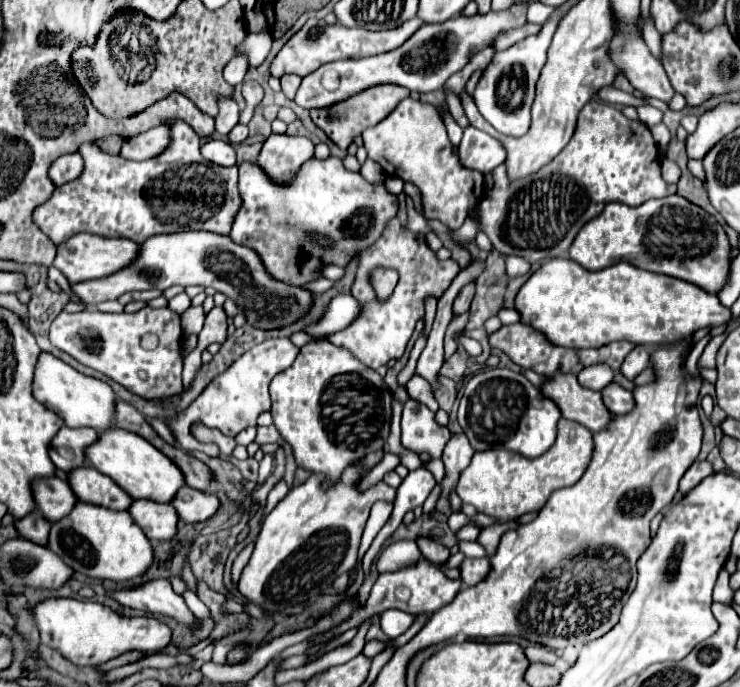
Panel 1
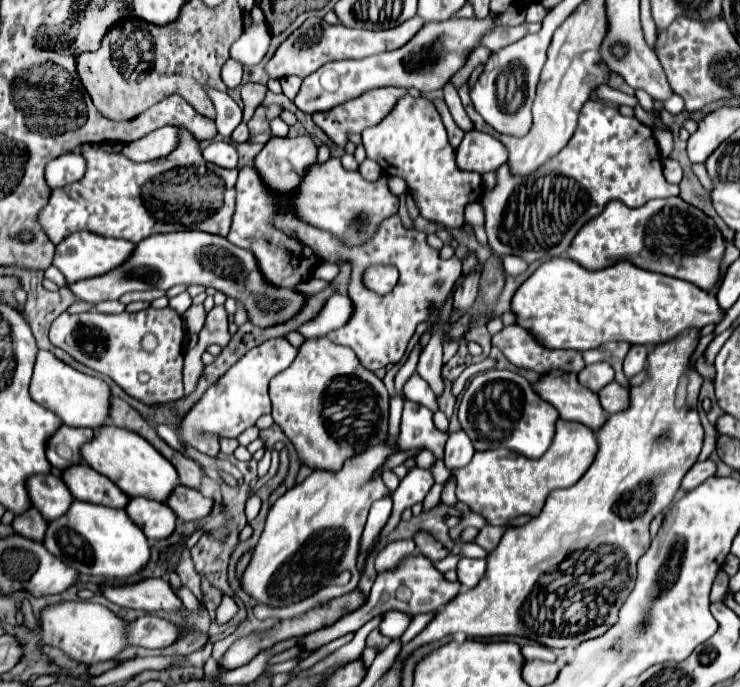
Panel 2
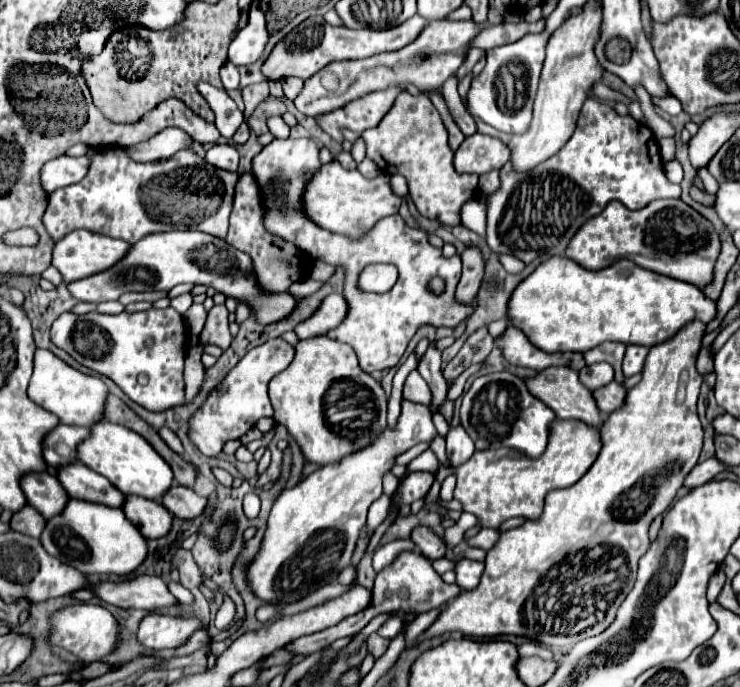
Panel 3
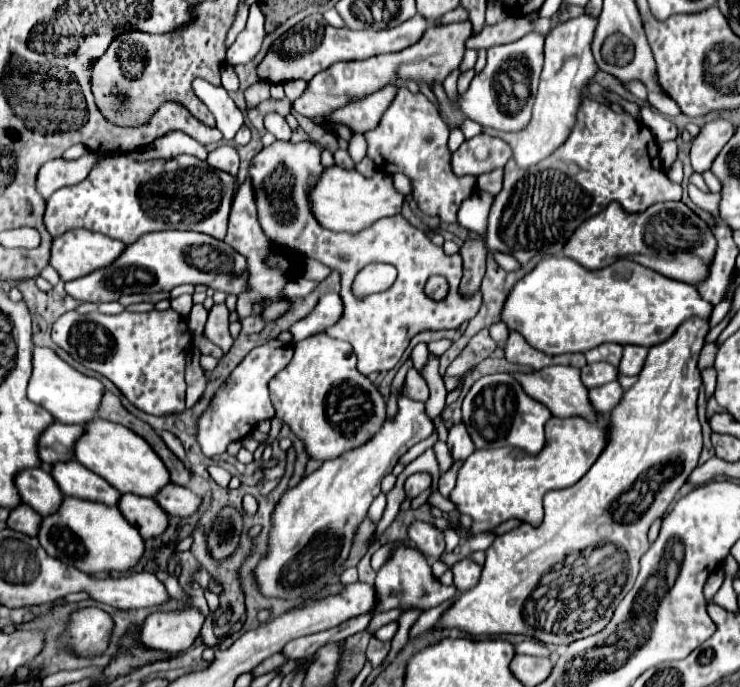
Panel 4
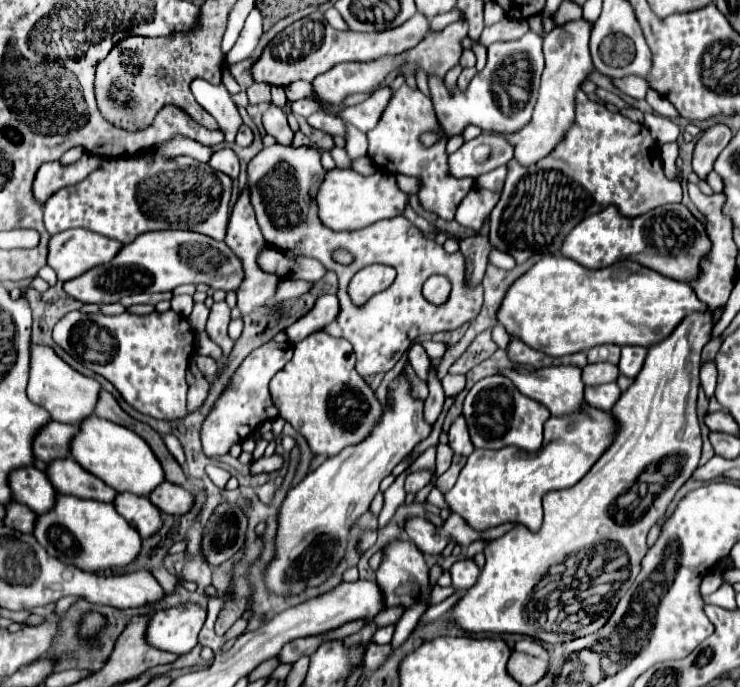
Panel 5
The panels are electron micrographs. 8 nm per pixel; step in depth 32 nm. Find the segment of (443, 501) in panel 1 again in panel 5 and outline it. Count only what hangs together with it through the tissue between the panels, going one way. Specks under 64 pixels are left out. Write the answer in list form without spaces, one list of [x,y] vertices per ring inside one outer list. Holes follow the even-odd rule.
[[[462,416],[452,424],[452,428],[448,432],[448,446],[452,448],[452,452],[456,456],[468,456],[474,450],[474,444],[470,442],[468,428],[466,428],[466,422]]]

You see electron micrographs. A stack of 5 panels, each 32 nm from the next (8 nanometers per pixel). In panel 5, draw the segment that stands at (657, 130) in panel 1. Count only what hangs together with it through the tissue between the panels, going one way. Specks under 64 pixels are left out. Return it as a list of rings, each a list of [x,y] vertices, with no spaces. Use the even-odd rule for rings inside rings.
[[[668,142],[660,146],[660,156],[662,156],[662,166],[664,166],[664,174],[672,180],[676,174],[676,158],[678,158],[678,144],[676,142]]]

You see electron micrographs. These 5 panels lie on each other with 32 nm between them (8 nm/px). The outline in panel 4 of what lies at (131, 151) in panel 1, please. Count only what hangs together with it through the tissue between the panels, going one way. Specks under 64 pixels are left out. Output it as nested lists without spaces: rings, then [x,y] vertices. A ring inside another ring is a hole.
[[[166,132],[164,136],[156,138],[154,142],[136,148],[136,152],[130,152],[130,156],[134,156],[134,160],[156,160],[156,158],[170,160],[182,152],[194,154],[200,160],[204,160],[208,156],[208,148],[202,146],[200,142],[192,140],[184,132]]]

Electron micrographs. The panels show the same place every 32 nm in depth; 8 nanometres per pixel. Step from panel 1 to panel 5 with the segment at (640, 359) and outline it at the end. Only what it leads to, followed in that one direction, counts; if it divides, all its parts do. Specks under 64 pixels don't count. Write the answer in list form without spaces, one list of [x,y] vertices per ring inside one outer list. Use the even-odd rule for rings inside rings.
[[[622,346],[622,358],[620,358],[620,372],[628,378],[636,378],[636,374],[642,370],[644,358],[646,358],[646,348],[642,346]]]

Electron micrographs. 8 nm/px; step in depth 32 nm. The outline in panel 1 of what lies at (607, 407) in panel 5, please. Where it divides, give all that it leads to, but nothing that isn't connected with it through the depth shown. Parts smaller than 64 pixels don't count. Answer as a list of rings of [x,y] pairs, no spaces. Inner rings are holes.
[[[608,384],[602,390],[604,396],[604,404],[612,414],[628,414],[634,408],[634,396],[632,392],[624,390],[618,384]]]

